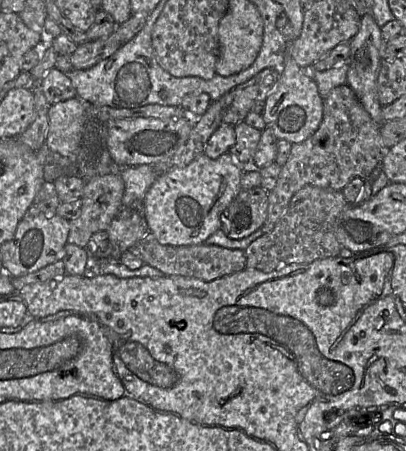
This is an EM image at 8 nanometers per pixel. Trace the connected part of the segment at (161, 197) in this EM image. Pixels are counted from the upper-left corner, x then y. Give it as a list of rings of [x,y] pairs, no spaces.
[[[224,153],[217,159],[201,154],[185,167],[171,168],[156,177],[143,200],[143,215],[150,231],[162,245],[190,246],[205,242],[221,227],[221,214],[241,191],[241,177],[245,171],[234,157]]]

